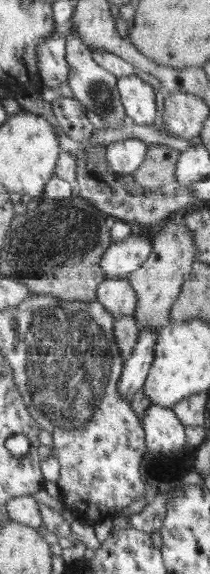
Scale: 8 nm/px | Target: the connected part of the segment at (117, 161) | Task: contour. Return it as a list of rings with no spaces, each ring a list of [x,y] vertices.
[[[137,138],[112,142],[107,146],[107,161],[111,170],[119,174],[137,171],[145,161],[147,146]]]

